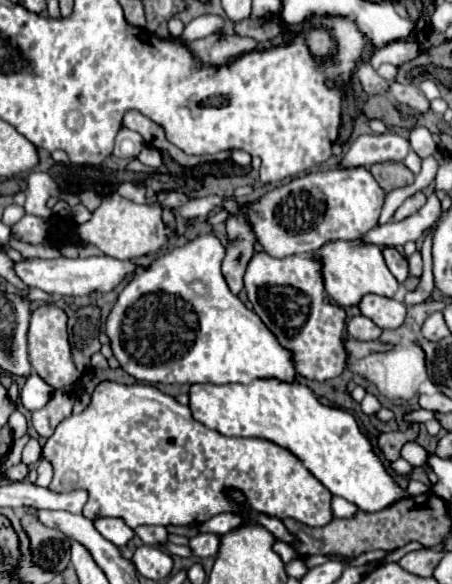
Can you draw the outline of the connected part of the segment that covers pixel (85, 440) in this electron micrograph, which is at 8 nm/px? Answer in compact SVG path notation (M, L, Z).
M101 382L93 392L89 408L65 418L57 426L55 434L47 438L41 448L41 456L53 466L57 492L71 492L73 488L85 488L89 492L89 500L83 508L83 514L89 516L89 520L95 516L119 516L131 528L141 524L199 526L215 514L241 510L225 496L225 488L243 490L249 510L275 516L279 520L295 518L309 526L325 526L333 520L333 494L295 454L269 440L229 438L217 430L205 428L191 416L187 406L181 406L175 398L147 384L125 386L117 382Z

